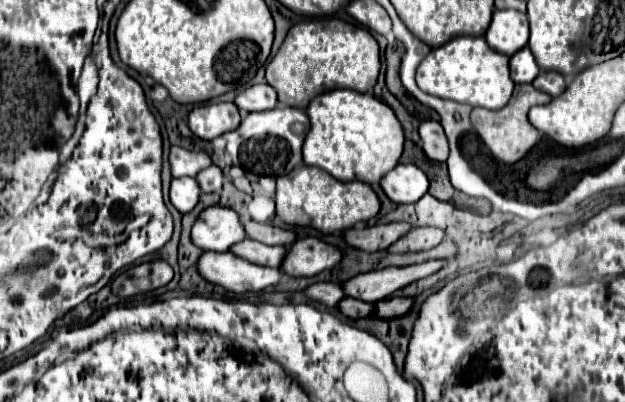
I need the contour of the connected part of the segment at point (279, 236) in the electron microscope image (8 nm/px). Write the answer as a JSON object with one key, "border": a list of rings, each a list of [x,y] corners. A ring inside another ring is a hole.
{"border":[[[247,220],[243,222],[243,228],[247,232],[247,238],[253,238],[257,242],[265,242],[265,244],[271,244],[271,246],[289,246],[297,236],[295,232],[291,230],[283,230],[283,228],[277,228],[277,226],[271,226],[271,224],[259,224],[255,220]]]}

